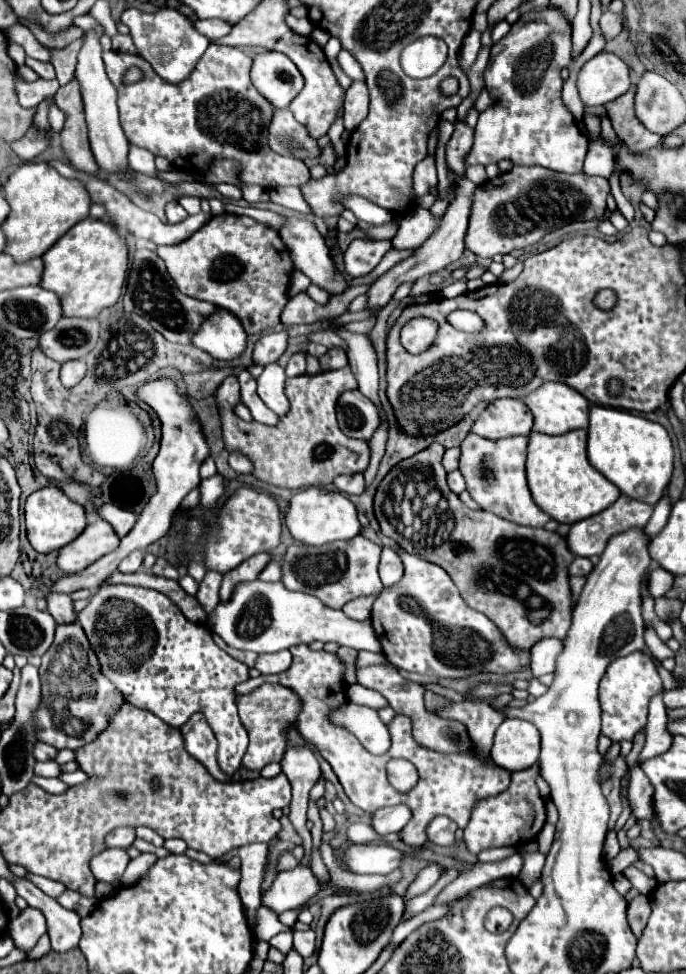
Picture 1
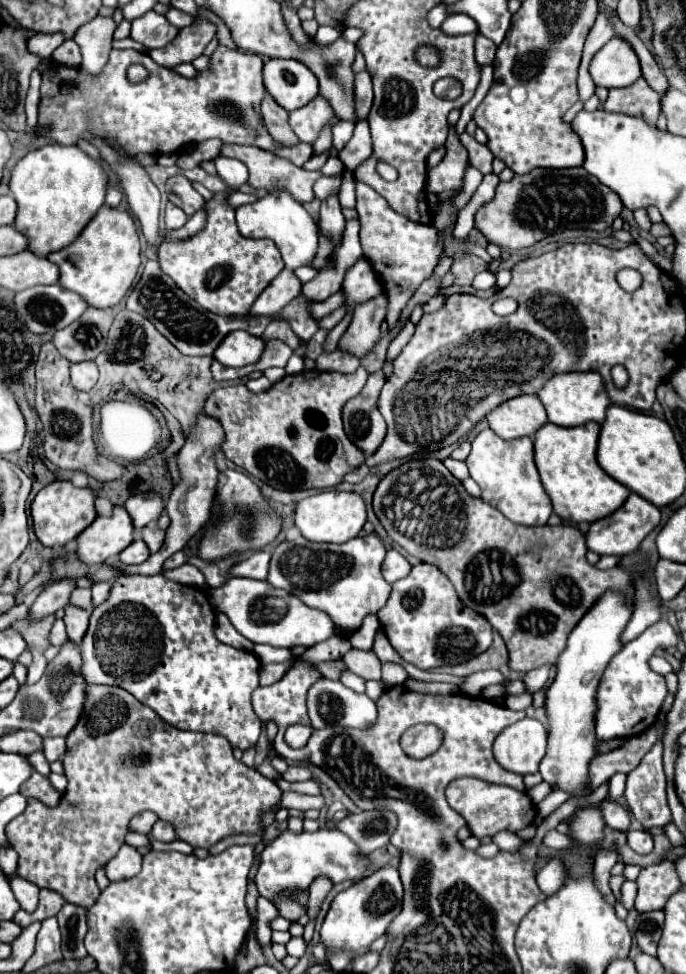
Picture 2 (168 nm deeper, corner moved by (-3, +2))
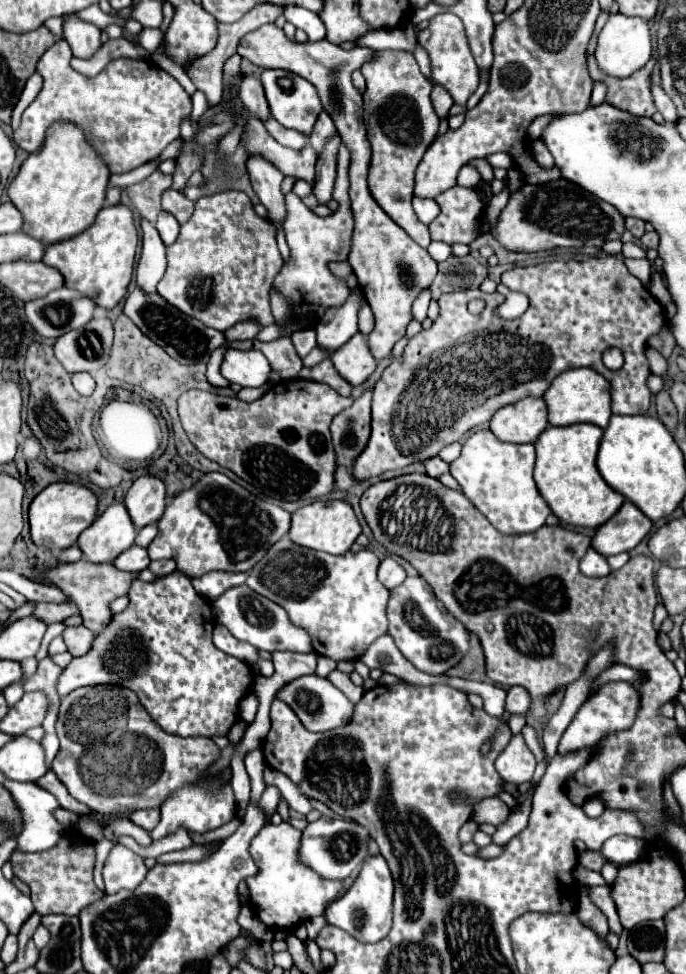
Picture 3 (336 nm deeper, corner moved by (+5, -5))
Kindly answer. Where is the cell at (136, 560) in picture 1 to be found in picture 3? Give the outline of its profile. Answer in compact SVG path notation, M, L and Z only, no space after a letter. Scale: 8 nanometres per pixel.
M134 544L132 548L128 548L126 552L122 552L116 560L114 560L114 566L118 570L126 570L126 572L140 572L144 568L148 568L150 564L150 558L146 554L146 548Z

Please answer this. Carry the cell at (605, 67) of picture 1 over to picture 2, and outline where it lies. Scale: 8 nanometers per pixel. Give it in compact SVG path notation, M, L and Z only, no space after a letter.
M612 37L592 59L590 75L596 85L606 89L632 85L640 73L640 61L634 47L622 37Z

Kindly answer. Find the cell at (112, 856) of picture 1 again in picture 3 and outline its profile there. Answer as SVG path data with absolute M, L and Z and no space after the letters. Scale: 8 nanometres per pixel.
M124 846L112 848L106 864L104 864L104 884L108 894L116 894L120 890L134 890L146 876L148 868L144 866L144 858L134 854Z

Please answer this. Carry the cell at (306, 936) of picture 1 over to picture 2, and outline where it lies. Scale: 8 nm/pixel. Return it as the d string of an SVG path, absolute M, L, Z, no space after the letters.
M292 937L288 943L286 943L286 949L288 949L288 955L292 957L302 957L304 955L304 939L302 937Z

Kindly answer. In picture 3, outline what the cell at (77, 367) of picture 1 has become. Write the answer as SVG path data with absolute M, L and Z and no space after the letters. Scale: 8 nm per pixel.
M86 372L72 374L72 384L74 384L76 392L82 394L82 396L90 396L94 392L94 378L90 374L86 374Z

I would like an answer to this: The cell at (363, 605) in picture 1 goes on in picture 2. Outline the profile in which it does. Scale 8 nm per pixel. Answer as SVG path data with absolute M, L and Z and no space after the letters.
M376 615L374 617L366 617L362 629L358 629L358 633L354 637L350 637L350 643L352 647L358 647L358 649L372 649L372 643L374 643L374 635L376 635L376 629L380 627Z

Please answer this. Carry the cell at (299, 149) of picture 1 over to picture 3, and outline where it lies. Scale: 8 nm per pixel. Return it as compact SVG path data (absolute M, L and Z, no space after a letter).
M244 76L242 84L240 84L240 100L242 104L248 108L248 112L260 120L268 120L270 118L270 110L268 110L268 102L264 98L264 90L258 78L254 76Z

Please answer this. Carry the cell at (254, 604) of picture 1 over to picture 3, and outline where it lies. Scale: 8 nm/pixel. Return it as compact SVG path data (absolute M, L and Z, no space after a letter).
M236 586L226 590L220 598L212 602L212 612L216 620L222 626L226 626L234 638L252 644L258 650L268 650L268 652L290 650L290 652L302 652L302 654L314 652L310 644L310 636L306 636L306 630L290 624L290 618L286 616L284 608L280 608L278 604L274 604L264 596L254 594L248 586Z

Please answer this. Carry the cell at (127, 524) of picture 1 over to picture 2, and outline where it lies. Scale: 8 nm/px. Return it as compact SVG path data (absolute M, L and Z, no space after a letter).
M140 493L140 495L134 495L130 497L126 503L124 503L126 511L130 513L132 521L134 521L134 527L136 531L140 531L142 527L158 521L158 517L164 513L164 499L158 495L158 493Z

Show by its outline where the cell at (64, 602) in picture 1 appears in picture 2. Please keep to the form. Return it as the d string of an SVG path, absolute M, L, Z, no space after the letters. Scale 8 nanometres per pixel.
M74 605L66 607L64 623L66 623L66 629L68 629L70 641L74 641L74 643L82 641L82 637L86 635L86 629L88 629L88 617L90 617L90 613L86 609L80 609L80 607L74 607Z

